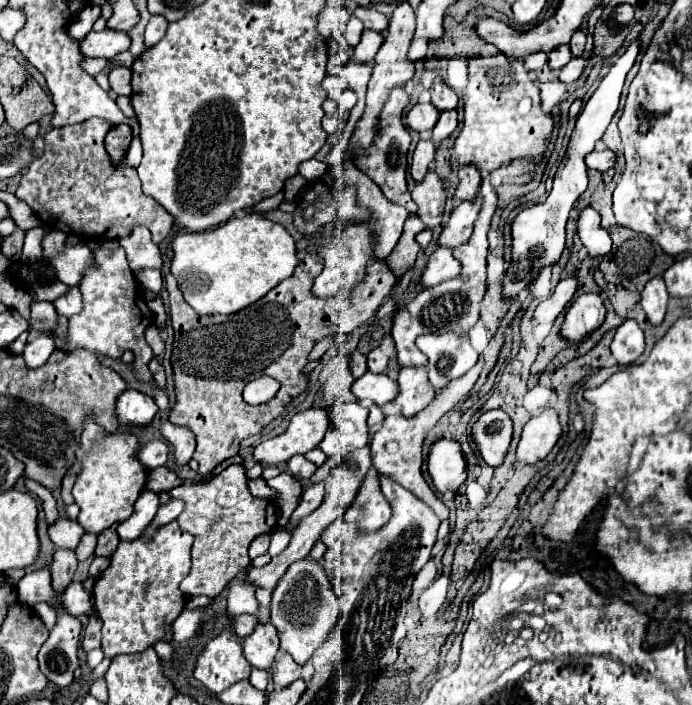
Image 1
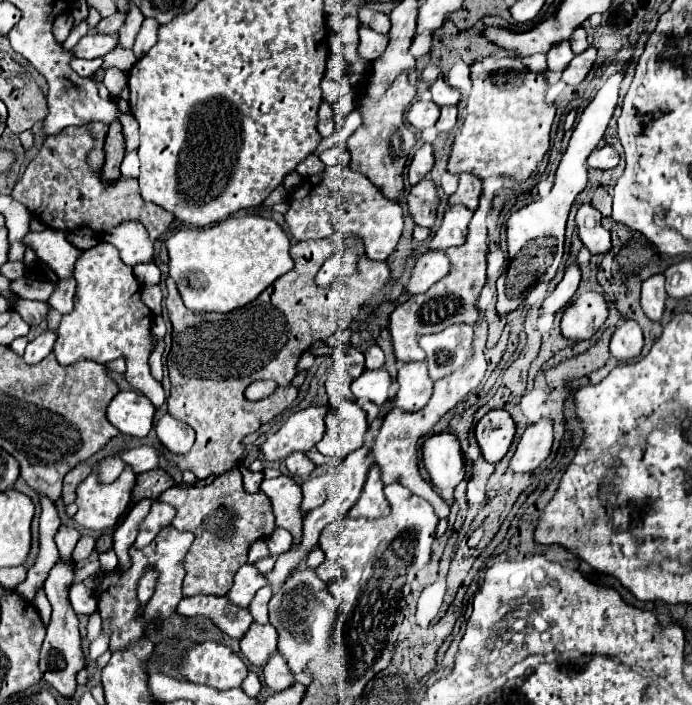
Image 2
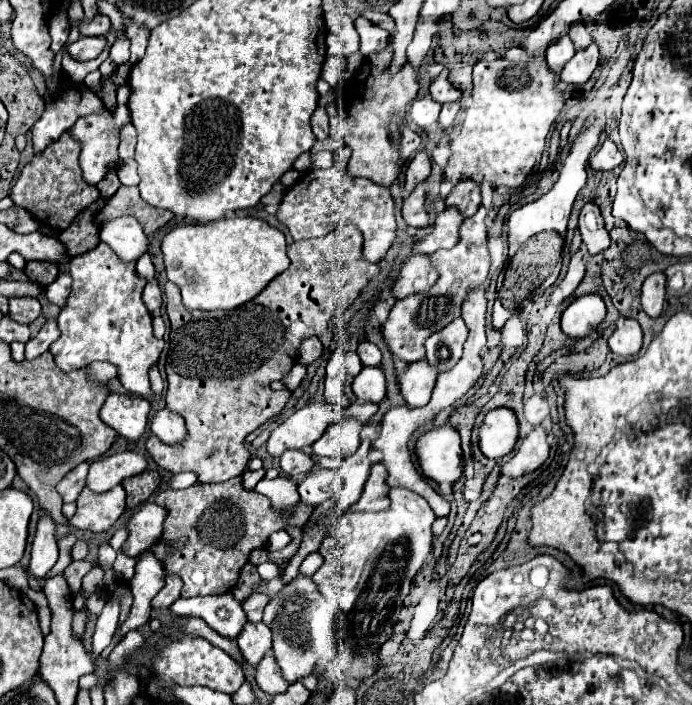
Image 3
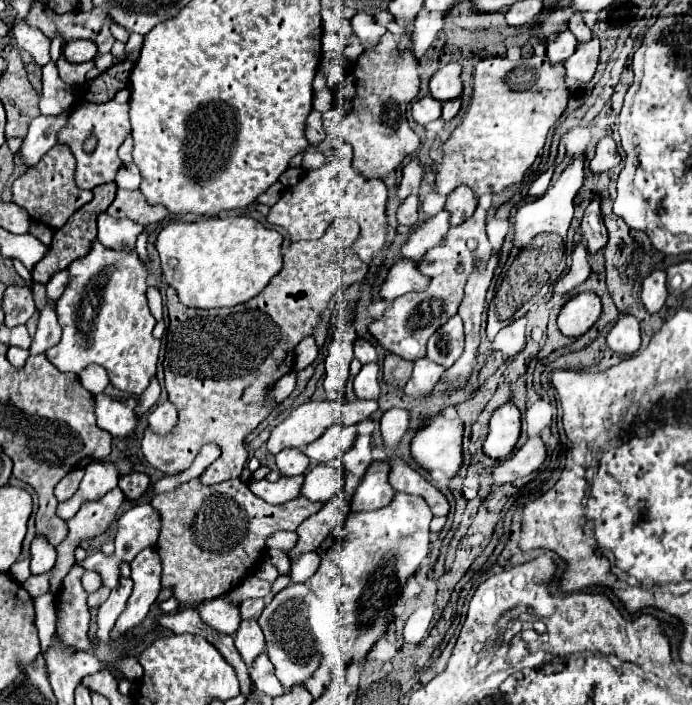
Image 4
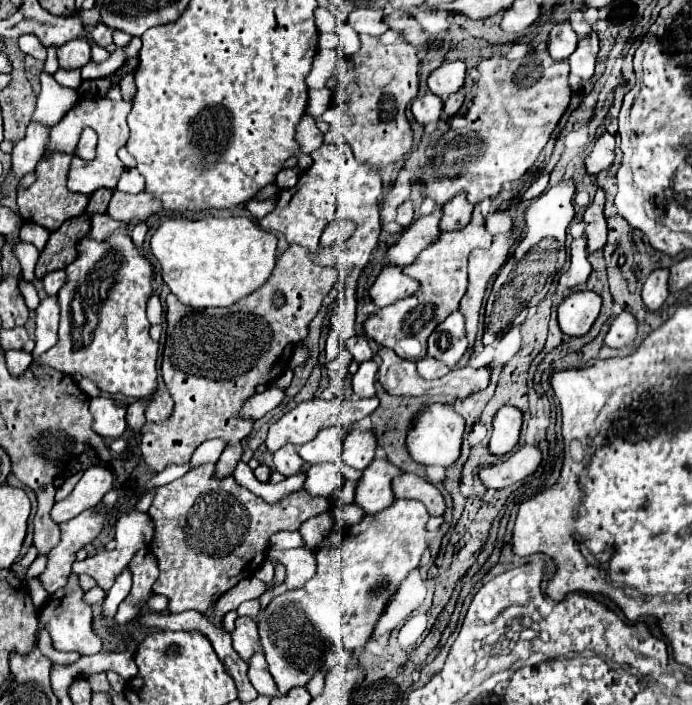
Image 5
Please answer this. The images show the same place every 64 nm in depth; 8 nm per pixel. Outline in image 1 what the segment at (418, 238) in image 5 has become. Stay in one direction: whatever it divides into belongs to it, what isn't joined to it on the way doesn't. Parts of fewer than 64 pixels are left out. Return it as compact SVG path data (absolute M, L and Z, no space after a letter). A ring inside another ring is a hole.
M478 194L474 200L468 200L456 206L438 238L440 246L456 248L460 244L466 244L466 240L470 238L470 232L474 230L474 220L478 218L480 208L482 208L482 194Z

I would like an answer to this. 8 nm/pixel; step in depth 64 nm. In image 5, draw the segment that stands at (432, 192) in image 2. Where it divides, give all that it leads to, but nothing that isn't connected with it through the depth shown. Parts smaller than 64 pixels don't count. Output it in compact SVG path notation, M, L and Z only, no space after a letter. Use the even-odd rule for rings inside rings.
M406 200L402 206L398 206L398 214L396 214L396 222L404 228L408 228L414 222L414 204L410 200Z

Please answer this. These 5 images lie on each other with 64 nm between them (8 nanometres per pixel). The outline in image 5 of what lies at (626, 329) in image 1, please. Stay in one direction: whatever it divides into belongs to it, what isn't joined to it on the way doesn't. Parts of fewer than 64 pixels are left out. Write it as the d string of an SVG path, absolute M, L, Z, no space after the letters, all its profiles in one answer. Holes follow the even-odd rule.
M626 310L620 312L614 318L614 322L612 322L612 326L610 326L610 330L608 330L606 338L604 338L606 346L610 346L610 348L632 346L634 340L636 340L636 328L638 328L638 324L636 324L634 316L630 312L626 312Z

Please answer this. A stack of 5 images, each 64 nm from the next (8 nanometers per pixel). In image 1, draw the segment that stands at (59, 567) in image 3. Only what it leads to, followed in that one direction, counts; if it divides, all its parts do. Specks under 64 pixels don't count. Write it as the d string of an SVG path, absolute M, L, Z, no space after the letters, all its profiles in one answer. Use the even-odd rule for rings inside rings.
M58 516L56 522L48 528L48 534L58 548L76 548L84 534L84 528L74 520Z

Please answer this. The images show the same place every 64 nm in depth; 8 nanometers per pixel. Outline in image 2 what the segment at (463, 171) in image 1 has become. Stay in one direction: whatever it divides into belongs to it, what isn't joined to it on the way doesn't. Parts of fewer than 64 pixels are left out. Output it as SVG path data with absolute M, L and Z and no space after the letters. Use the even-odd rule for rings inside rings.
M464 172L460 174L460 184L458 190L448 198L448 202L454 204L464 204L470 210L478 208L478 198L480 198L480 190L482 190L482 180L478 180L474 174Z

